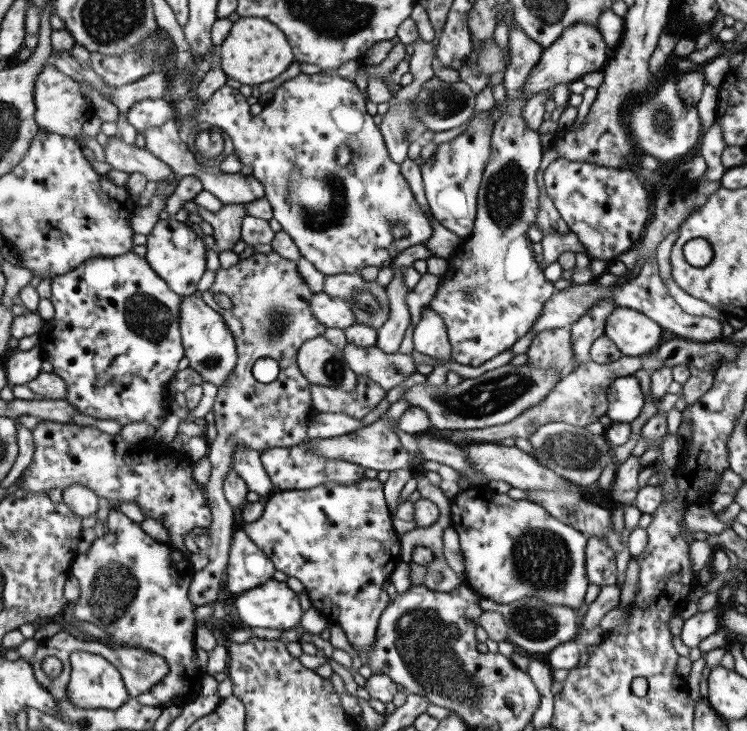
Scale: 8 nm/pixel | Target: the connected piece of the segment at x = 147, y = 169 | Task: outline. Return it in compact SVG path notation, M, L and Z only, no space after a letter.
M118 135L107 137L103 146L105 162L111 165L111 168L121 172L140 172L146 176L146 180L155 182L165 179L169 183L177 184L177 176L172 170L158 158L155 158L144 148L133 147L125 144Z

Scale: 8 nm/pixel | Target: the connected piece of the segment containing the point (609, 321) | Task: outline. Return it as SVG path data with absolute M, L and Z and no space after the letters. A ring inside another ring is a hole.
M615 307L605 319L603 335L625 356L639 356L661 343L661 327L629 307Z

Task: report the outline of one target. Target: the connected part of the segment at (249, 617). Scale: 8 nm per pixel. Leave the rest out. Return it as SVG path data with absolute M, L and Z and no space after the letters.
M273 578L243 594L236 595L234 606L239 620L247 627L255 626L255 628L271 628L271 630L297 627L303 614L295 592L291 591L285 582L279 582Z

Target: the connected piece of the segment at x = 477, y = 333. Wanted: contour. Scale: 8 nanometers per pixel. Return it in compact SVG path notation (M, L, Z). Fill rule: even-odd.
M516 25L515 28L511 28L511 30L508 31L507 47L510 52L510 62L504 71L502 83L503 88L505 88L505 96L507 96L507 102L509 102L509 105L507 105L507 109L501 113L501 117L495 121L495 125L492 126L492 133L490 134L491 154L489 154L489 160L487 160L487 164L485 164L485 168L483 168L482 176L480 178L481 182L479 190L477 191L476 213L473 228L467 238L464 238L459 246L453 250L450 257L446 259L449 270L444 272L443 278L439 278L439 286L437 286L432 299L428 303L429 308L431 308L437 316L440 316L445 324L447 340L449 341L450 358L457 364L463 366L481 366L483 362L487 362L487 360L491 360L491 358L497 356L497 354L511 348L513 343L517 342L517 339L521 338L521 336L533 326L533 322L538 320L539 316L541 316L541 312L543 312L543 304L545 304L545 301L553 294L553 284L545 280L543 270L539 268L537 262L535 262L533 258L534 253L533 250L531 250L531 242L529 242L529 238L527 238L527 228L535 226L535 224L533 224L533 219L535 219L535 213L537 213L538 208L538 182L536 181L536 172L540 163L542 149L538 132L533 131L533 129L525 123L525 119L521 117L521 110L523 110L523 106L525 106L527 100L527 95L523 93L523 86L525 86L525 80L527 80L529 72L532 72L532 69L537 65L543 49L537 44L537 42L531 40L523 30L517 28Z

